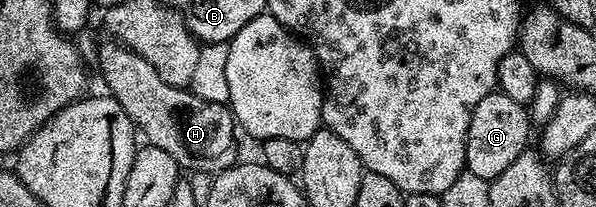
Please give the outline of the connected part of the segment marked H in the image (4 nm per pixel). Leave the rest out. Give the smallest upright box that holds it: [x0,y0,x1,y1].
[98,42,239,173]

